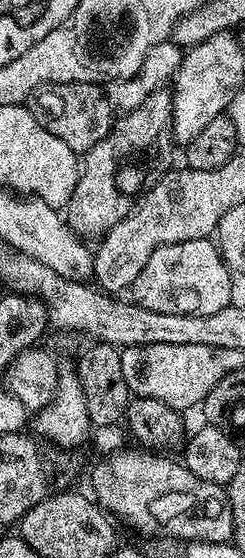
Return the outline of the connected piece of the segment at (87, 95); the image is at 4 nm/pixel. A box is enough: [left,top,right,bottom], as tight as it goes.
[25,82,117,152]

